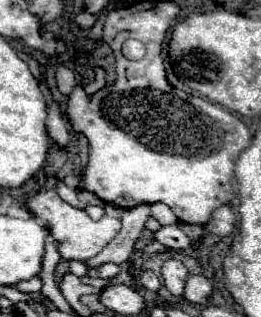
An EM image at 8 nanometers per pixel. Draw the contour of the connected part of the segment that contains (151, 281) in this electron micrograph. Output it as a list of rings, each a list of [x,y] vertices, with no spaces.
[[[144,271],[140,281],[142,281],[142,285],[144,285],[146,289],[150,289],[150,291],[158,291],[158,289],[160,289],[160,277],[158,277],[154,271]]]

